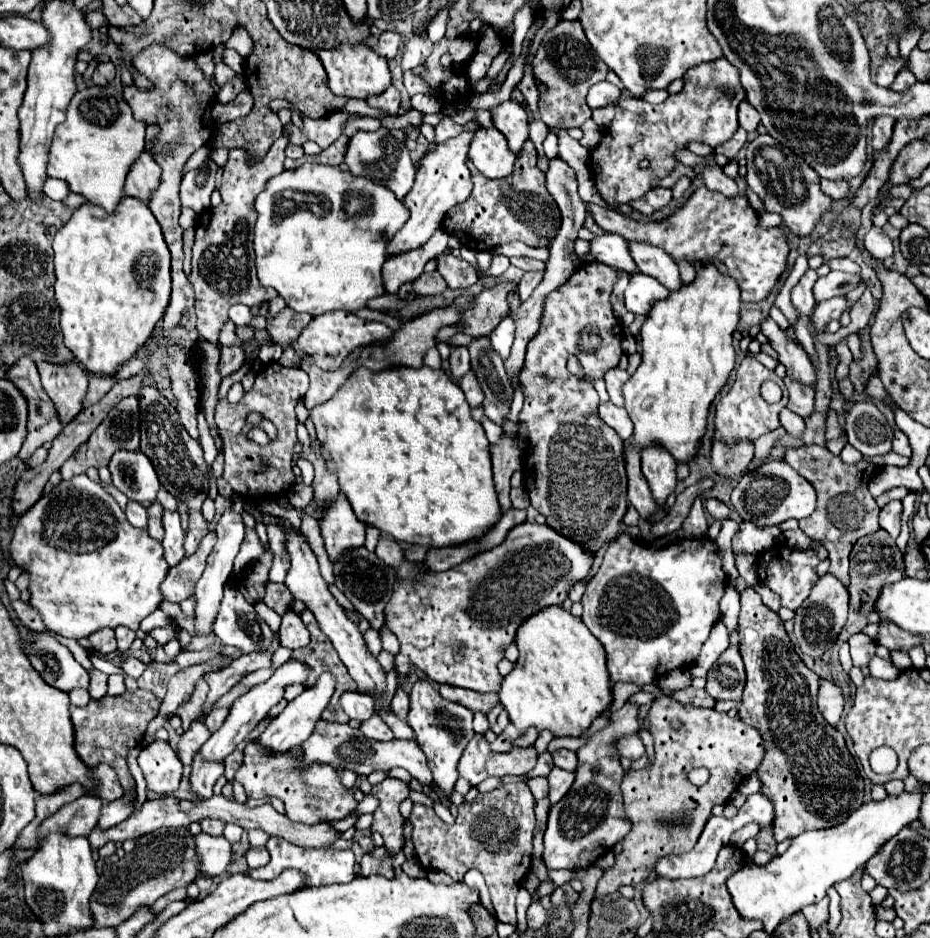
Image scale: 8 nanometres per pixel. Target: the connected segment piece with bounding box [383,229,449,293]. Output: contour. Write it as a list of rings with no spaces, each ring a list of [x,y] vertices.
[[[437,229],[425,245],[413,251],[403,251],[401,255],[389,255],[383,265],[383,281],[387,293],[397,293],[399,285],[417,279],[423,273],[425,263],[447,249],[447,239],[449,235],[443,229]]]

